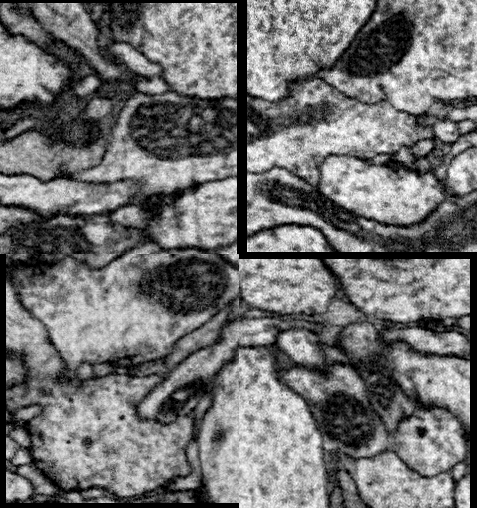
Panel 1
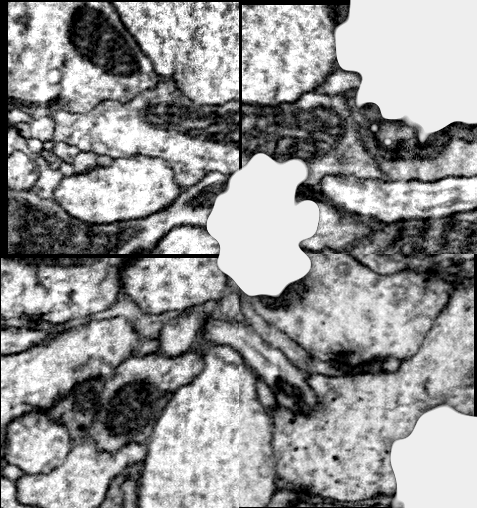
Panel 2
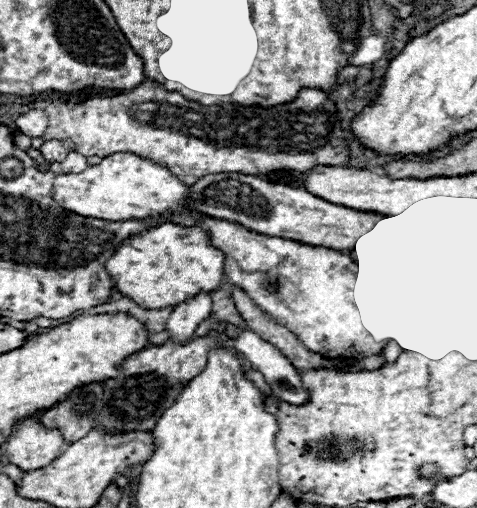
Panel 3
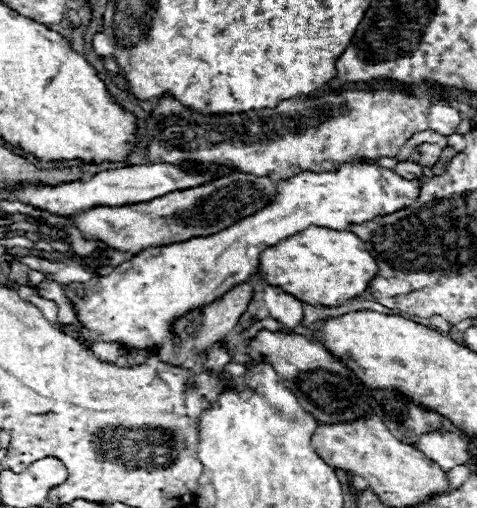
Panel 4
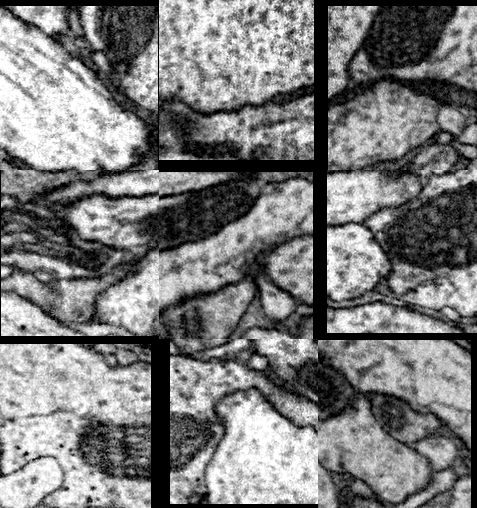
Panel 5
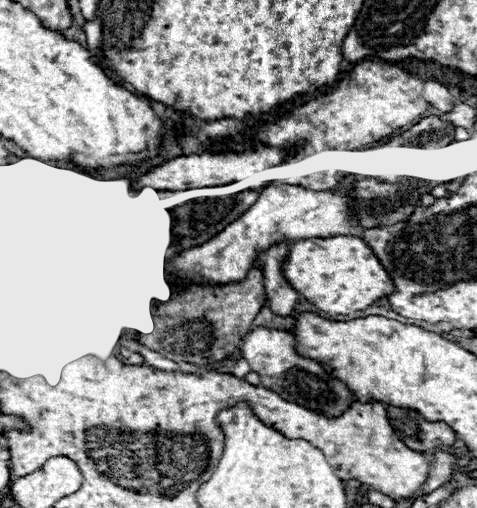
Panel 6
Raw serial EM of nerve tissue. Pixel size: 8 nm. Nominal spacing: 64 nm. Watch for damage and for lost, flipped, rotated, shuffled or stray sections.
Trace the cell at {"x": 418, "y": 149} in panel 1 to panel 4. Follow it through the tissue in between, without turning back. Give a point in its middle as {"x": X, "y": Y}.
{"x": 427, "y": 154}

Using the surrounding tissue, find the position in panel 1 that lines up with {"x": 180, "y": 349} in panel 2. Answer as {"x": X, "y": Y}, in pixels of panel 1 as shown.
{"x": 288, "y": 351}

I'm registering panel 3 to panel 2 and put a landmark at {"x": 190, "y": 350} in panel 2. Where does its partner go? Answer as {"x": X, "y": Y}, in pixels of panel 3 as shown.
{"x": 190, "y": 347}

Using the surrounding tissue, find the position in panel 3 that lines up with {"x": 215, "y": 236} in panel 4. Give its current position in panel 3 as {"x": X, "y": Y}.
{"x": 261, "y": 236}

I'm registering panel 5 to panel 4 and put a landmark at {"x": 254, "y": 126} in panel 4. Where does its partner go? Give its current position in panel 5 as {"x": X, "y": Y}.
{"x": 249, "y": 116}

